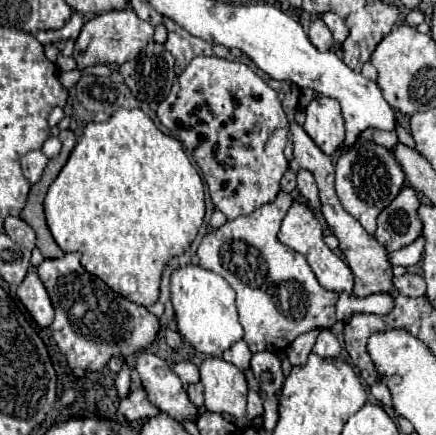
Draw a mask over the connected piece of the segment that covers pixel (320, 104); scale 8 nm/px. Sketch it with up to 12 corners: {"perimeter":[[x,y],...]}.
{"perimeter":[[315,96],[305,132],[327,156],[345,140],[339,102]]}

